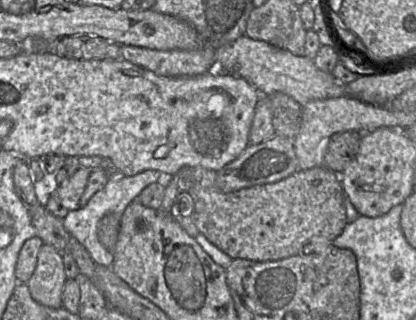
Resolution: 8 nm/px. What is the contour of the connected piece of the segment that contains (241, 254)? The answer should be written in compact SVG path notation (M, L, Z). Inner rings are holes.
M323 166L297 170L277 182L228 193L216 186L216 171L184 168L191 173L189 193L199 233L233 260L276 261L298 255L304 244L327 246L348 224L340 176Z

